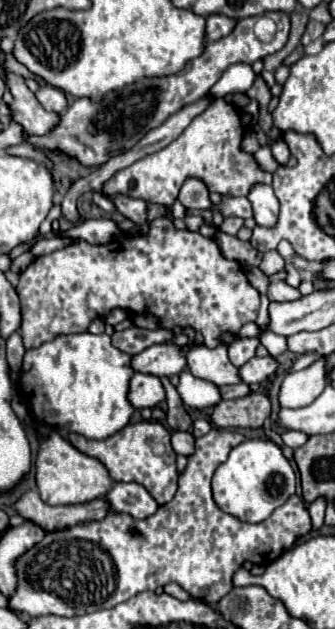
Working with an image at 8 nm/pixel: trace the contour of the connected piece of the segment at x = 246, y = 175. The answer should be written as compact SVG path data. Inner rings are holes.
M215 99L201 115L197 115L189 127L165 149L139 159L131 167L117 171L107 183L103 183L103 193L107 197L129 195L133 199L143 199L147 203L159 203L171 207L183 187L185 179L195 177L205 183L211 193L219 195L247 195L251 187L271 183L271 173L265 173L253 161L253 155L241 151L245 127L239 119L239 111L225 103L225 99Z

